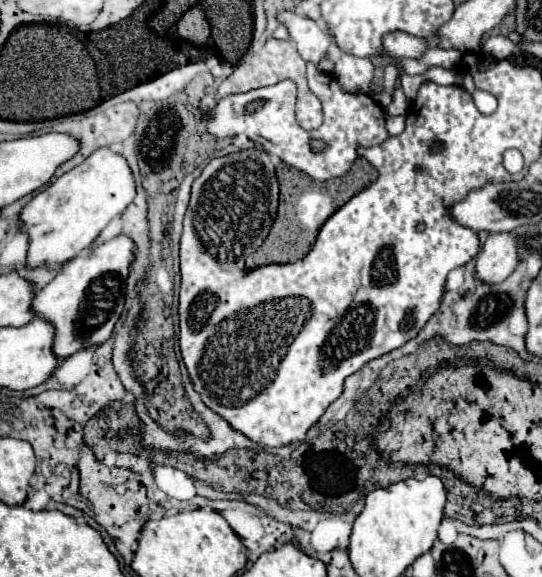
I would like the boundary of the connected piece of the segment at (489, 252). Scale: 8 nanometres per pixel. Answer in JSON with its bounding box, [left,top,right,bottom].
[474,232,518,284]

